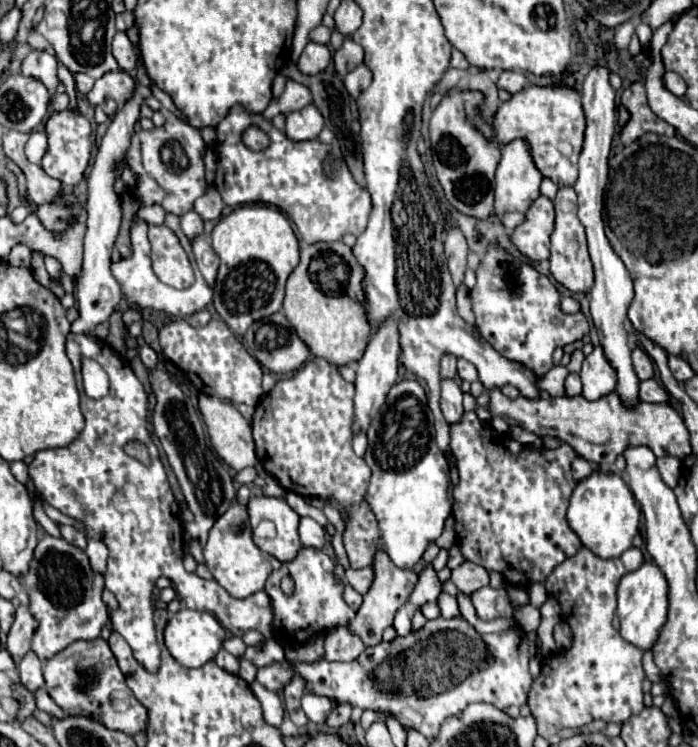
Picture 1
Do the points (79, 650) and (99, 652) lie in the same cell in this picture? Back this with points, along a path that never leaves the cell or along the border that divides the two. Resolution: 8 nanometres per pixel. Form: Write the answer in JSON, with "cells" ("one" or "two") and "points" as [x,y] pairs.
{"cells":"one","points":[[89,653]]}

